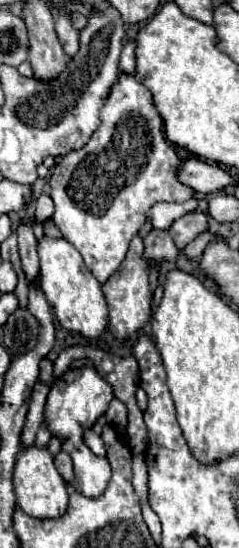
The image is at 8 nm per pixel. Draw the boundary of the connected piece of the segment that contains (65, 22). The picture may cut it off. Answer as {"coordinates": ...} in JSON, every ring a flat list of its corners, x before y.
{"coordinates":[[59,16,55,22,55,32,63,44,63,50,67,56,75,56,79,50,79,32,73,28,71,20,67,16]]}

